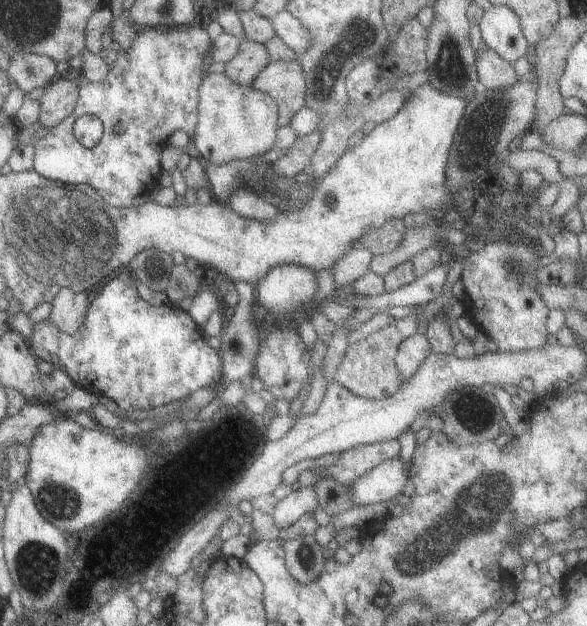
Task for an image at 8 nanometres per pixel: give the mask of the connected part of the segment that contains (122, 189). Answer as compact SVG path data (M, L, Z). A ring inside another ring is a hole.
M201 21L168 29L145 27L127 51L117 52L108 80L90 82L80 75L75 109L35 142L33 169L62 184L88 185L113 207L129 207L134 198L152 192L160 186L160 158L168 138L180 129L188 136L194 134L198 91L209 63L204 54L211 46ZM82 115L97 116L103 122L102 138L90 148L82 146L73 133L72 126Z

